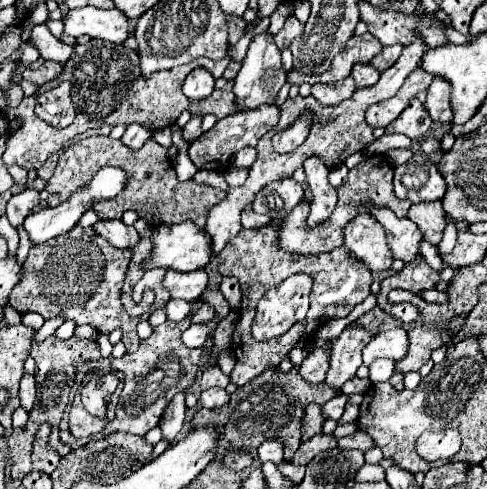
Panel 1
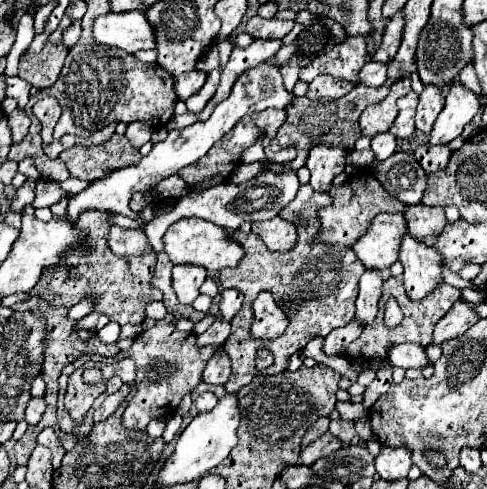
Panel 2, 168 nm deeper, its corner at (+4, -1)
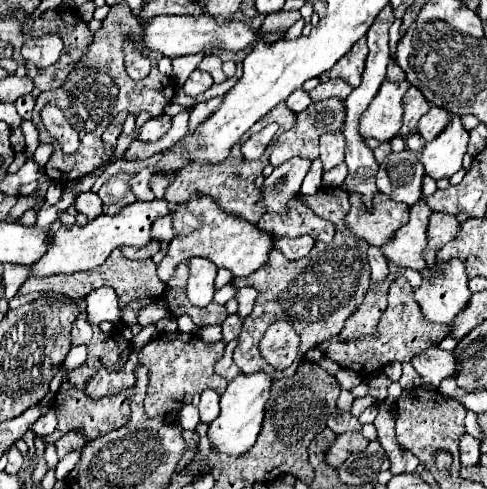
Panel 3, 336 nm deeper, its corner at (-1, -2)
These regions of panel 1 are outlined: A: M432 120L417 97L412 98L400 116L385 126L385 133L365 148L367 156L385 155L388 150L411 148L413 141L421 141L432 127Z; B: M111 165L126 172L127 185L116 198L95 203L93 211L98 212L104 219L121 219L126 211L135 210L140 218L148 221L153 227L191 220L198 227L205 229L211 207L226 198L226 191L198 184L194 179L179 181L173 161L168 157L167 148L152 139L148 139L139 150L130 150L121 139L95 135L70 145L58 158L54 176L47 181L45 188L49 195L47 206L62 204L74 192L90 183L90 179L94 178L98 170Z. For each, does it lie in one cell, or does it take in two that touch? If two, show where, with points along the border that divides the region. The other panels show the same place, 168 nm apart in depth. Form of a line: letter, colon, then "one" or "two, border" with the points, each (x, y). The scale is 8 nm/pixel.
A: two, border (385, 133), (402, 133), (412, 141)
B: one

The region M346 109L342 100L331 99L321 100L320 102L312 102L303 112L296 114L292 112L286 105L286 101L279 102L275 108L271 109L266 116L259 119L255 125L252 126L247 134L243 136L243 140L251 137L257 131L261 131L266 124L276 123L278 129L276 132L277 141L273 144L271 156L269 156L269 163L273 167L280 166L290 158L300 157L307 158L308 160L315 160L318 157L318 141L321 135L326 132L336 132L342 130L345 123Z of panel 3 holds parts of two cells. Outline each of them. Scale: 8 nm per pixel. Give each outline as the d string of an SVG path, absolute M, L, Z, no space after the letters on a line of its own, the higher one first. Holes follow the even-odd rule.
M329 98L320 102L312 102L303 112L297 114L297 121L293 128L276 136L277 141L273 144L269 163L273 167L277 167L293 157L315 160L319 155L318 141L320 141L321 135L342 130L345 117L346 109L342 100Z
M286 101L279 102L276 104L275 108L271 109L266 116L259 119L255 125L252 126L247 134L243 136L243 140L247 140L247 138L251 137L253 134L257 133L257 131L261 131L266 124L276 123L278 124L278 129L276 135L280 135L285 131L289 131L293 126L295 126L297 121L296 112L292 112L286 105Z

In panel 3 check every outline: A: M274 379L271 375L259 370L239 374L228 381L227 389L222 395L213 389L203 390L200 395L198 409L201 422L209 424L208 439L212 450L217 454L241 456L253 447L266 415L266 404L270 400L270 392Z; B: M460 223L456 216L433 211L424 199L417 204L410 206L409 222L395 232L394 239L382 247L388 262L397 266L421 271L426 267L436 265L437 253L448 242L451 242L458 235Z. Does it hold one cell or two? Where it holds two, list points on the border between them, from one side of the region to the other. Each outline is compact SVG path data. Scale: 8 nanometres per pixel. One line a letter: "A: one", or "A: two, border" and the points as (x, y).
A: two, border (220, 395), (218, 415), (208, 423)
B: two, border (433, 211), (428, 220), (426, 228), (427, 243), (423, 251), (423, 257), (428, 266)

